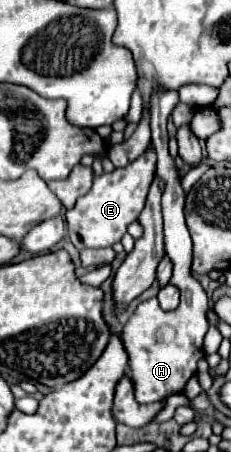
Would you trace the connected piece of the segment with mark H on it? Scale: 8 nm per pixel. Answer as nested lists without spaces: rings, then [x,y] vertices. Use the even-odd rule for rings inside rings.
[[[155,88],[153,90],[153,102],[151,102],[151,142],[157,152],[157,176],[167,182],[165,192],[163,192],[163,218],[165,218],[165,252],[169,254],[173,262],[173,276],[169,284],[177,286],[181,290],[181,304],[173,312],[161,310],[157,298],[141,302],[131,318],[127,320],[121,340],[125,346],[125,352],[129,356],[129,368],[127,376],[133,382],[135,388],[135,400],[139,404],[153,404],[153,402],[163,402],[173,394],[183,392],[185,384],[189,378],[197,372],[197,362],[205,356],[203,352],[203,338],[209,330],[207,322],[207,308],[209,300],[201,284],[193,278],[191,274],[191,260],[193,260],[193,242],[189,236],[189,230],[185,226],[185,216],[183,216],[183,204],[185,204],[185,194],[177,176],[177,166],[175,160],[169,156],[167,150],[167,118],[171,116],[173,108],[179,102],[177,90],[165,90],[165,88]]]

